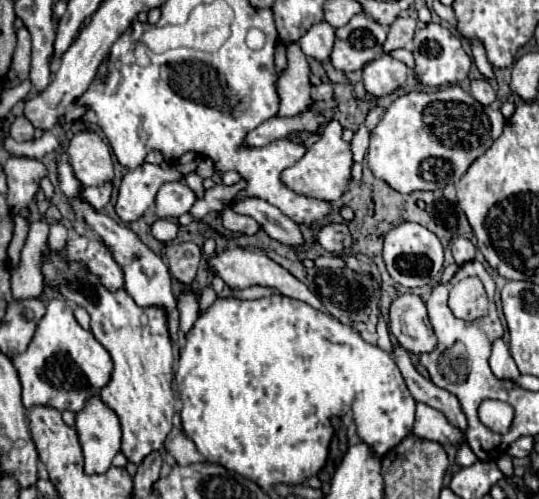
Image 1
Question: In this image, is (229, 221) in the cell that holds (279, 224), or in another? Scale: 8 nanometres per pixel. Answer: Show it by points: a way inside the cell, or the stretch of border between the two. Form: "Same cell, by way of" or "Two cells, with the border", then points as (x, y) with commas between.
Two cells, with the border (230, 207), (235, 213), (248, 215), (255, 219), (260, 225), (260, 230)

